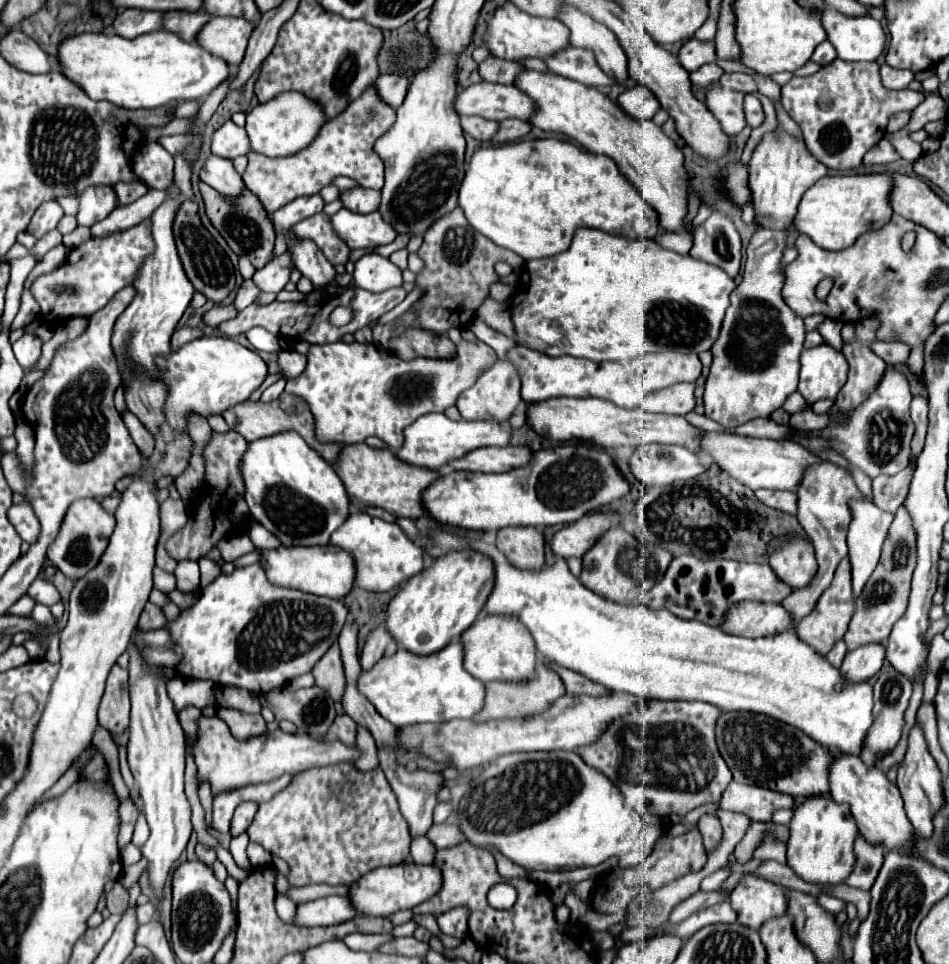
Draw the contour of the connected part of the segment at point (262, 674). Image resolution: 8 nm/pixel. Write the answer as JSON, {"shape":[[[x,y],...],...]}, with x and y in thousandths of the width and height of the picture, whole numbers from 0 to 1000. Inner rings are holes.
{"shape":[[[271,584],[271,586],[260,586],[260,588],[250,588],[243,596],[231,596],[224,605],[220,605],[218,609],[212,611],[210,615],[210,621],[195,634],[191,634],[191,638],[184,642],[184,644],[178,644],[176,646],[176,655],[180,657],[180,663],[184,667],[184,675],[191,679],[191,686],[187,690],[187,698],[195,704],[214,704],[214,706],[224,706],[227,711],[233,711],[233,713],[248,713],[248,715],[258,715],[258,717],[264,717],[269,721],[279,721],[288,715],[294,715],[298,711],[302,711],[309,702],[313,700],[319,700],[319,698],[326,698],[330,688],[349,671],[349,667],[355,665],[357,661],[357,655],[359,650],[364,648],[364,642],[366,642],[366,630],[359,626],[359,623],[353,623],[353,621],[347,621],[347,619],[334,619],[334,617],[323,617],[319,613],[313,613],[313,611],[302,611],[302,609],[294,609],[294,607],[288,607],[281,596],[279,596],[279,588],[277,584]]]}

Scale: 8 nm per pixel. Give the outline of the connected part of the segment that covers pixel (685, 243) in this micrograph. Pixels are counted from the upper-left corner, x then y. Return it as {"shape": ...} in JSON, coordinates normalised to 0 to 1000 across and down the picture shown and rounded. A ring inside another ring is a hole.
{"shape":[[[697,242],[694,244],[694,254],[713,262],[724,265],[730,256],[730,246],[720,244],[720,242]]]}

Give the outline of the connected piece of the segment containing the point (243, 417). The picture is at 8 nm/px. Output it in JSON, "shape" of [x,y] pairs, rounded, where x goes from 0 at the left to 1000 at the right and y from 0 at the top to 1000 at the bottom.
{"shape":[[[300,408],[300,412],[294,414],[294,418],[252,418],[243,424],[239,424],[239,428],[235,428],[235,435],[239,437],[239,441],[250,447],[252,451],[258,453],[260,460],[264,457],[271,457],[271,455],[277,455],[277,453],[288,453],[292,449],[298,449],[298,447],[313,447],[326,464],[330,464],[347,482],[355,482],[357,478],[357,472],[359,468],[366,464],[364,460],[338,460],[334,457],[334,451],[332,451],[332,435],[330,435],[330,428],[323,420],[323,416],[319,416],[317,412],[313,410],[307,410],[307,408]]]}

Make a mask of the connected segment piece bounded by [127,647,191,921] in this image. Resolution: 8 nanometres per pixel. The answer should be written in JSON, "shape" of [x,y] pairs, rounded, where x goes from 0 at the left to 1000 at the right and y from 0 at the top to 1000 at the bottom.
{"shape":[[[134,673],[138,684],[136,684],[136,698],[138,698],[138,765],[134,771],[134,789],[138,796],[138,802],[142,806],[144,818],[146,818],[146,827],[149,827],[149,835],[151,835],[151,843],[155,848],[155,854],[159,858],[159,866],[153,872],[153,877],[149,879],[151,889],[155,891],[155,912],[157,912],[157,920],[161,924],[161,939],[163,939],[163,955],[170,955],[170,933],[172,933],[172,920],[174,914],[178,910],[178,904],[182,899],[182,895],[191,889],[191,885],[197,879],[199,866],[201,866],[201,835],[199,829],[193,821],[193,802],[195,802],[195,762],[193,756],[189,752],[187,740],[182,735],[180,725],[176,723],[174,717],[174,709],[168,700],[168,692],[157,692],[146,684],[146,675],[144,673]]]}

